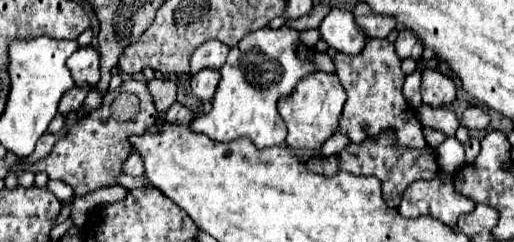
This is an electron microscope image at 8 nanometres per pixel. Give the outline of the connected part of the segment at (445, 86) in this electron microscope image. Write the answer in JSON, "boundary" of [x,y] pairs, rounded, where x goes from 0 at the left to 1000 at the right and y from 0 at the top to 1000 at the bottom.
{"boundary":[[[829,285],[821,293],[821,417],[837,442],[872,442],[887,409],[887,351],[875,318]]]}

